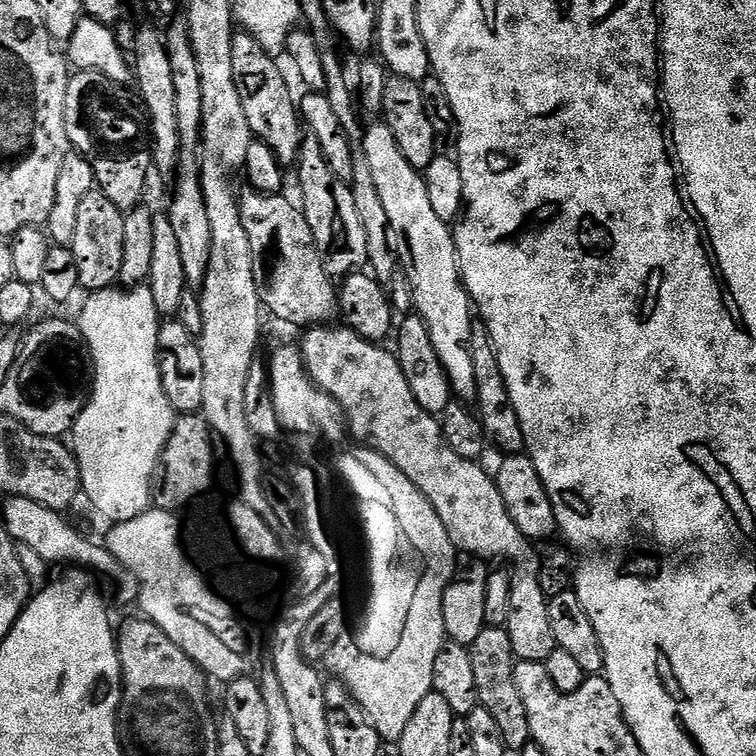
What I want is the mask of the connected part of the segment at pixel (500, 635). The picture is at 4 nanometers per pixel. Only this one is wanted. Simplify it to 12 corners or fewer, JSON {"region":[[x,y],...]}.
{"region":[[507,627],[467,645],[479,707],[509,753],[532,740]]}

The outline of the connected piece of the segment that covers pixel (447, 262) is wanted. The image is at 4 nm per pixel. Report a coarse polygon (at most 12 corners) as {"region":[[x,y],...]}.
{"region":[[387,124],[370,175],[453,393],[475,401],[474,305],[452,229]]}

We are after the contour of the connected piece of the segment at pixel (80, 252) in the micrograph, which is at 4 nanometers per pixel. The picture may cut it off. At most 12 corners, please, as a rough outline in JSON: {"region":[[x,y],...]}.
{"region":[[82,198],[70,247],[91,293],[120,279],[124,212]]}

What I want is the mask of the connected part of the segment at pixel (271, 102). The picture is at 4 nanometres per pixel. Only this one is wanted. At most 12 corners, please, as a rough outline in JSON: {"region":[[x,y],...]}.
{"region":[[233,35],[234,83],[253,137],[295,165],[302,121],[255,37]]}

